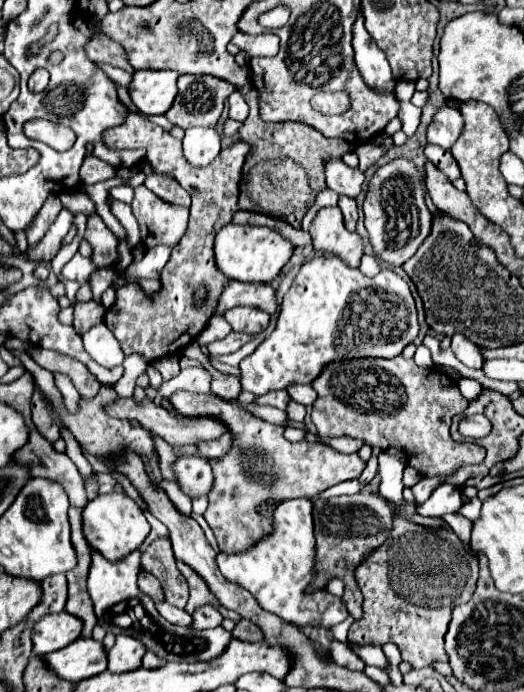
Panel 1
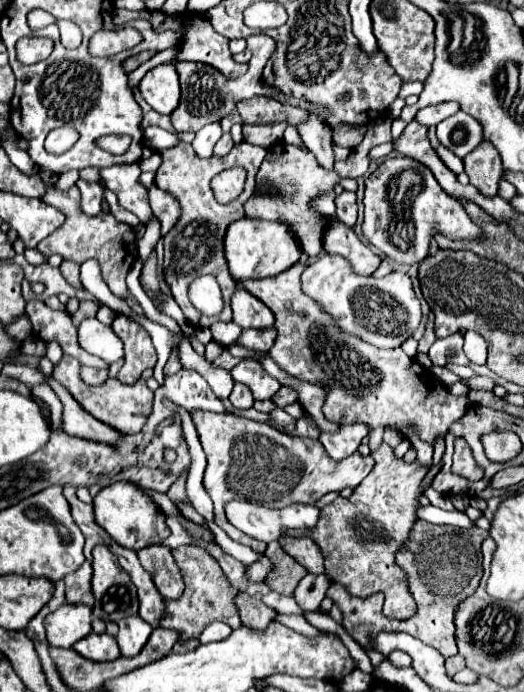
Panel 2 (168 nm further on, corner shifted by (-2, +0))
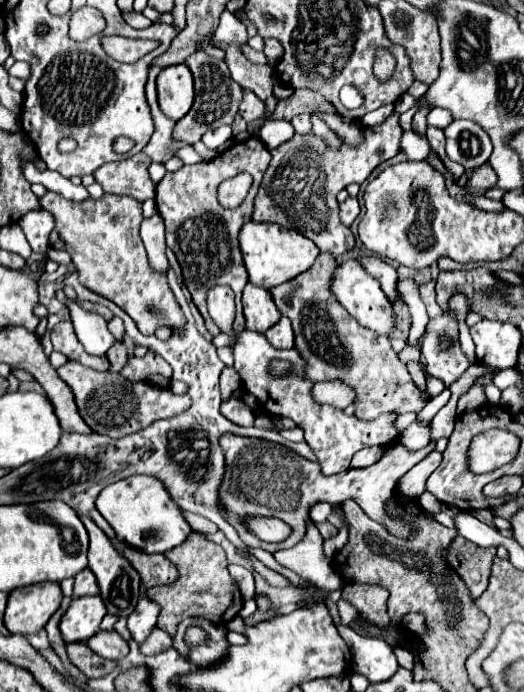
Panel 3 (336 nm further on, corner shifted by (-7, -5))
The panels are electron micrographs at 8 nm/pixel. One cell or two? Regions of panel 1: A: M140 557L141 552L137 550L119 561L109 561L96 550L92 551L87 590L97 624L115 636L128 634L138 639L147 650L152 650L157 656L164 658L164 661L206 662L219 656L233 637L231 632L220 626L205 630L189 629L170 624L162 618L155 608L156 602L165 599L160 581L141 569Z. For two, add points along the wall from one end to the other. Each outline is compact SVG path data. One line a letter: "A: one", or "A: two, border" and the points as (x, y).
A: two, border (142, 570), (137, 574), (137, 585), (155, 602)

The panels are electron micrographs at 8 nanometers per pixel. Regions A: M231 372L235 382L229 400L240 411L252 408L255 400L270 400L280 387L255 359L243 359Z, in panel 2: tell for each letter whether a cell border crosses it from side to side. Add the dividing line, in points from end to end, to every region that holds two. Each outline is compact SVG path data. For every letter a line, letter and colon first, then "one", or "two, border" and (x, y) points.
A: two, border (235, 382), (243, 383), (255, 399)

